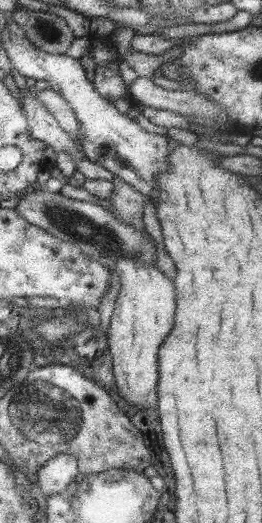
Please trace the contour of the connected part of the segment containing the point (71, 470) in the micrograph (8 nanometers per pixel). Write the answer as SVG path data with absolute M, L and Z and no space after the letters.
M64 453L58 454L37 469L36 485L38 485L38 490L42 491L44 496L56 495L56 493L64 494L68 483L74 481L78 470L76 457L70 457Z

